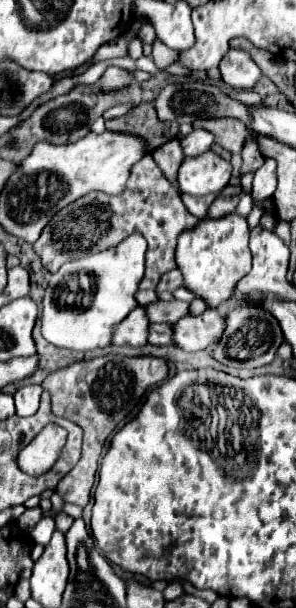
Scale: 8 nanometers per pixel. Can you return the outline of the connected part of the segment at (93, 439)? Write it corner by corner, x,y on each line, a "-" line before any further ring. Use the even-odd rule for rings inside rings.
116,354
92,358
84,362
74,362
66,368
54,370
42,382
44,390
52,396
52,414
58,418
68,418
84,428
84,444
82,444
82,458
80,462
60,480
56,492
62,496
64,502
86,506
90,500
90,490
96,480
98,460
102,454
102,444
106,438
126,422
138,408
142,396
150,386
160,384
168,374
166,360
144,356
144,358
122,358
118,360

